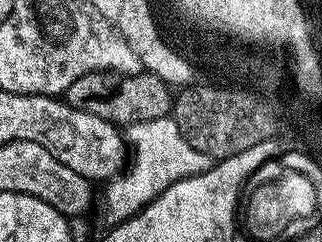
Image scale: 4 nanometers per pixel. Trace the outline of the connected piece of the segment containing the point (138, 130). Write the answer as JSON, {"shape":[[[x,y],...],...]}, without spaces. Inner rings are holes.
{"shape":[[[172,116],[129,125],[126,140],[132,149],[132,161],[122,173],[107,181],[103,187],[107,204],[106,214],[112,222],[121,222],[134,216],[140,209],[161,196],[173,182],[203,173],[214,163],[212,158],[197,152],[187,144]]]}

